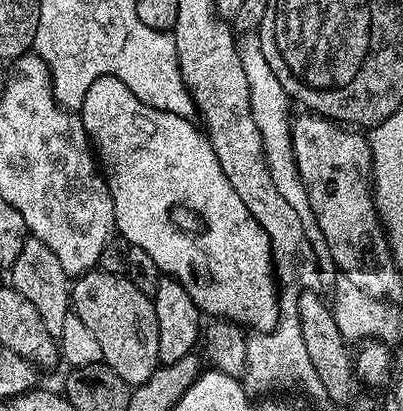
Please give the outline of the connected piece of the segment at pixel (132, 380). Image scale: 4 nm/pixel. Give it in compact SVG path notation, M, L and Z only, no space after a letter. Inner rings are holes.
M100 270L81 273L71 284L71 311L80 318L83 326L87 326L87 330L91 330L91 334L95 334L103 350L103 363L115 370L123 382L136 386L151 378L159 366L159 326L155 322L155 306L152 299L143 294L143 290L137 289L129 281L128 276Z

